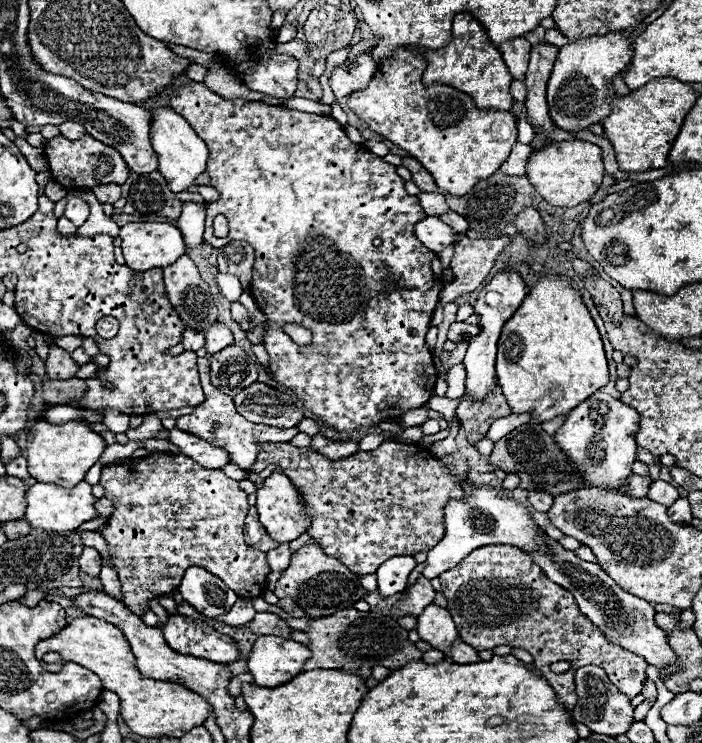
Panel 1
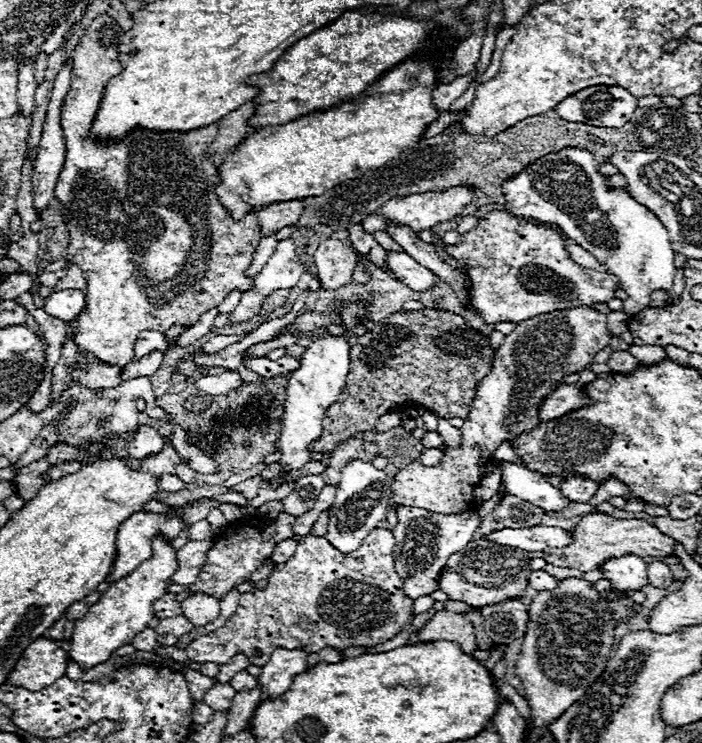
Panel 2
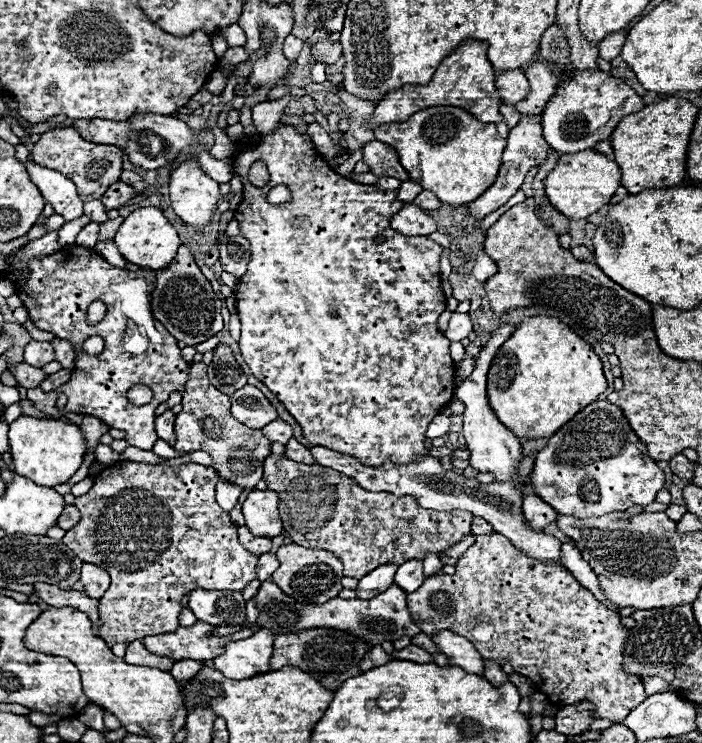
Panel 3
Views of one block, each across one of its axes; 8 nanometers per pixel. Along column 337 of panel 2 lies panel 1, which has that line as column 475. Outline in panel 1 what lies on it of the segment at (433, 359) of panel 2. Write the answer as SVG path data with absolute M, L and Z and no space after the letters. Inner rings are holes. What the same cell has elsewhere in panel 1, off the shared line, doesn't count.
M498 386L496 392L488 396L488 400L462 400L456 408L456 418L460 420L460 426L466 432L466 440L470 444L478 444L494 420L510 414L512 410L508 408L504 396L500 396Z

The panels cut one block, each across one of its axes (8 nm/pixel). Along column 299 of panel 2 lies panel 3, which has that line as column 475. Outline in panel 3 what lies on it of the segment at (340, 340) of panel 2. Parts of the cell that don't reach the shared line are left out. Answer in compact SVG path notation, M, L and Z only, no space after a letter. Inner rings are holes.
M502 326L490 336L490 340L482 348L482 352L476 356L474 372L464 382L458 384L454 396L466 404L466 412L462 416L464 418L462 434L466 438L466 446L470 450L470 466L478 468L478 472L492 472L496 482L512 482L514 488L520 490L522 496L526 496L524 482L516 480L518 478L518 464L522 460L520 440L498 422L498 418L492 414L492 408L488 406L488 396L486 396L486 374L488 374L490 362L492 362L494 354L498 352L498 348L508 340L512 330L514 330L514 326Z

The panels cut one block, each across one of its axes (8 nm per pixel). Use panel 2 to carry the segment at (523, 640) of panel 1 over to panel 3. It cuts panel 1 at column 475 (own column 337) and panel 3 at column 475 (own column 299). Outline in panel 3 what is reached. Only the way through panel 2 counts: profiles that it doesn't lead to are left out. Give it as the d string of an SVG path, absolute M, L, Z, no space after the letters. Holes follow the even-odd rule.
M496 532L476 536L474 546L458 560L454 576L440 574L426 578L416 592L408 594L408 610L424 634L434 636L440 630L450 630L464 636L476 646L484 660L512 664L518 674L526 676L536 690L546 694L556 706L590 700L594 718L606 718L620 724L632 708L648 698L642 680L622 670L622 650L628 628L620 624L620 614L598 602L594 594L580 586L562 566L524 556L520 548Z

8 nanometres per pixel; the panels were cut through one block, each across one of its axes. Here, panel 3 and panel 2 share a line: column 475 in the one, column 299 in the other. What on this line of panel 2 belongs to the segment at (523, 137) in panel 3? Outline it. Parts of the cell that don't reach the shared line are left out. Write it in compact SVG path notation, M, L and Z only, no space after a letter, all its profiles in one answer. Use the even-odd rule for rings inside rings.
M302 200L270 204L262 210L258 210L260 234L270 236L270 234L282 230L284 226L292 226L292 224L296 224L300 214L302 214Z

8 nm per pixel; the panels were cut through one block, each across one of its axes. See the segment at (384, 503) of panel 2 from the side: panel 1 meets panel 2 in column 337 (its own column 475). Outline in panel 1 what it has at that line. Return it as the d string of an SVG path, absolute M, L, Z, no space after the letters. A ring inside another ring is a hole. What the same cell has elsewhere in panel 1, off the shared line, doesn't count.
M476 486L472 496L464 496L464 500L452 500L446 508L446 534L444 538L428 552L422 574L432 580L446 572L446 568L456 566L472 548L480 548L484 544L512 544L524 552L528 548L540 548L544 540L536 536L536 524L532 516L528 516L526 508L508 498L506 492L490 490L488 486Z

